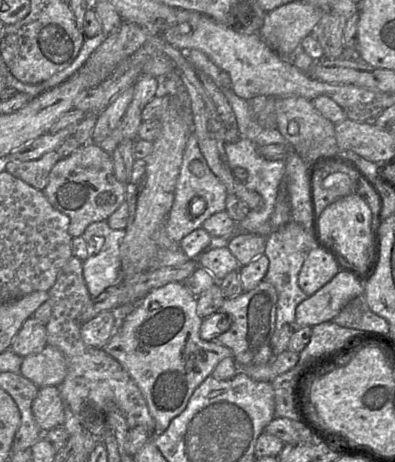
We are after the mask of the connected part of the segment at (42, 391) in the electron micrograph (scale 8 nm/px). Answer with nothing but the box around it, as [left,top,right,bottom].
[32,386,64,432]

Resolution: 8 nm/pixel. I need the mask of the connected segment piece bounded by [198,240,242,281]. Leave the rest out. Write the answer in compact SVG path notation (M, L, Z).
M216 240L212 247L198 257L198 264L209 271L218 281L242 267L228 249L227 240Z

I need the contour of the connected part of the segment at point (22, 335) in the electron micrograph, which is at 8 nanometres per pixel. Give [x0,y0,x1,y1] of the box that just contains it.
[10,317,47,357]

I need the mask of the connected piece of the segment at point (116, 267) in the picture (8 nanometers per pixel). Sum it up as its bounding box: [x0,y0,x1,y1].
[81,221,126,298]

